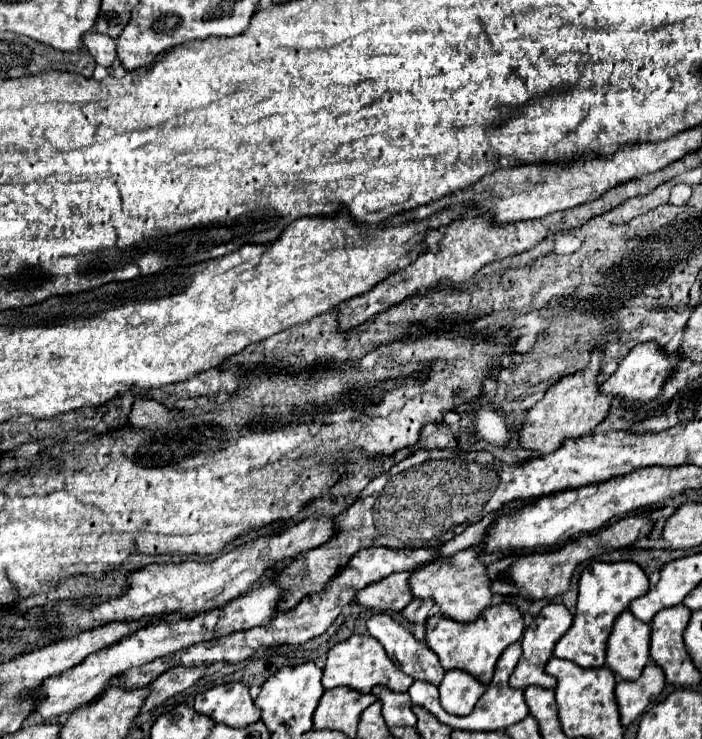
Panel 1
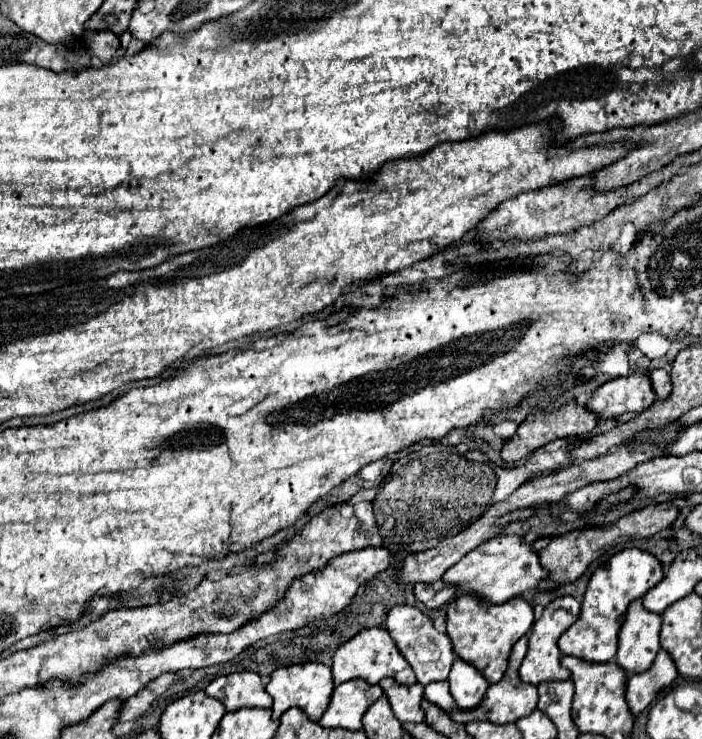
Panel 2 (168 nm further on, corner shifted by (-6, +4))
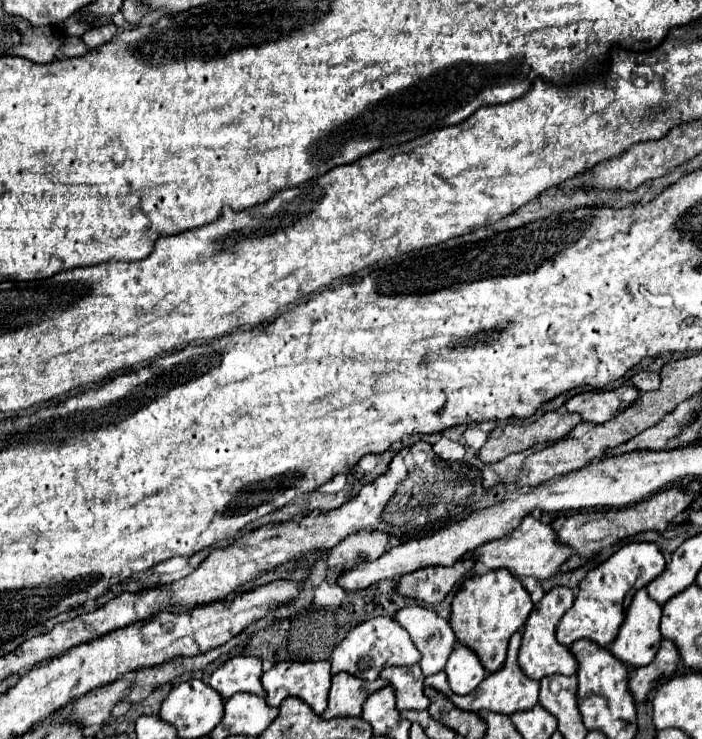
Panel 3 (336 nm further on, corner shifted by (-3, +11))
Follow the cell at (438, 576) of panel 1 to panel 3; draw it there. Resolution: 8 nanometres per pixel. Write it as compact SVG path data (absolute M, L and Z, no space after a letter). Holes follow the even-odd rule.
M526 515L516 529L512 529L508 535L488 541L480 545L478 549L478 561L486 565L486 569L508 569L518 577L528 577L534 575L538 579L548 579L558 573L560 565L566 563L576 551L558 541L556 531L552 529L550 523L544 523L536 519L534 515Z

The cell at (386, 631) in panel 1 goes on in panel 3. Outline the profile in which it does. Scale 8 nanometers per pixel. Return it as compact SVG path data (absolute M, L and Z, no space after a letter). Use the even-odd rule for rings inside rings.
M404 607L396 613L396 621L410 633L416 649L422 653L422 673L434 675L444 669L448 655L456 645L450 623L426 607Z

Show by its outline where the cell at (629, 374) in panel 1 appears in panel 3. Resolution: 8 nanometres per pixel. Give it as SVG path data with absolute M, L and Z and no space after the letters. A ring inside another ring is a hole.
M626 385L626 399L620 399L620 389L614 391L586 391L578 393L572 399L564 403L566 411L578 413L582 421L588 423L604 423L618 413L622 413L634 399L638 397L638 391L630 385Z

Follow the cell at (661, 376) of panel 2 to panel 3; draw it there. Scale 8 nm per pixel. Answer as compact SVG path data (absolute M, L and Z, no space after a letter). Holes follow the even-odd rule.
M640 371L640 373L636 373L636 375L632 375L630 377L630 381L632 381L632 385L638 389L638 391L654 391L654 389L658 389L658 385L660 385L660 377L658 377L658 373L654 373L654 371Z

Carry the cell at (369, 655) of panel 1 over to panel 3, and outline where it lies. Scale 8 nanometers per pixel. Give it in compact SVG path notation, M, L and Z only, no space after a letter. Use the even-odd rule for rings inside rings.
M374 617L368 619L348 631L340 645L332 651L332 675L346 671L358 679L374 681L378 679L380 671L390 665L414 665L420 661L418 649L410 641L410 635L390 617Z

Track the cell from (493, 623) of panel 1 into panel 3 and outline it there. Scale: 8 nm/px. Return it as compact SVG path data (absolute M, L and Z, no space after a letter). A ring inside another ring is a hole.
M488 571L484 575L474 575L466 579L452 601L450 625L458 637L458 641L470 647L482 661L488 673L498 671L504 665L508 641L514 631L518 631L532 611L530 593L522 587L522 583L508 571Z

